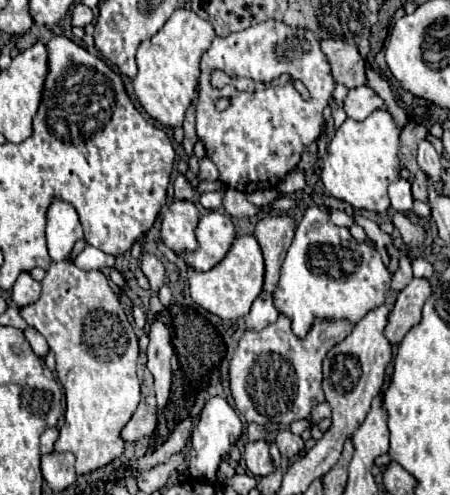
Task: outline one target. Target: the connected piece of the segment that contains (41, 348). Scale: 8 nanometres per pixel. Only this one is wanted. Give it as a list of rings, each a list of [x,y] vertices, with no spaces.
[[[27,328],[25,330],[25,338],[29,340],[33,352],[39,356],[39,358],[47,358],[47,352],[49,352],[49,346],[45,342],[45,338],[35,330],[35,328]]]

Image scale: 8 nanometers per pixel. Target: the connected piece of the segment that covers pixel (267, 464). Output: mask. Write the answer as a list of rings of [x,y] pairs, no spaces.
[[[265,440],[247,442],[245,452],[243,452],[243,460],[245,460],[245,468],[253,476],[267,476],[273,472],[273,462],[269,456],[269,444]]]

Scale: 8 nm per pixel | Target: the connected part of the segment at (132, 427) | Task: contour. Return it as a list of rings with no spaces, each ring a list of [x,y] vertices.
[[[139,354],[139,380],[141,380],[141,404],[133,418],[127,422],[127,426],[121,430],[121,438],[125,442],[137,442],[145,436],[149,436],[157,426],[157,404],[155,404],[155,392],[153,392],[153,376],[145,366],[147,356]]]

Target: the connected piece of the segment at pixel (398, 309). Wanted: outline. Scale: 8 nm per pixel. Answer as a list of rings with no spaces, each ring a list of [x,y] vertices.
[[[413,278],[411,284],[407,284],[391,310],[391,316],[387,320],[385,336],[391,344],[401,344],[403,336],[421,320],[421,306],[431,294],[431,284],[425,278]]]

